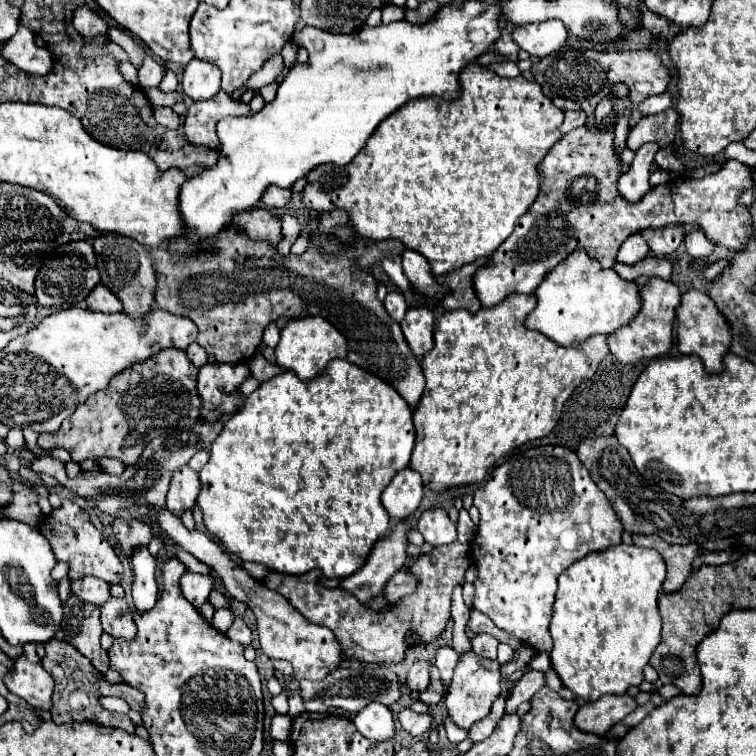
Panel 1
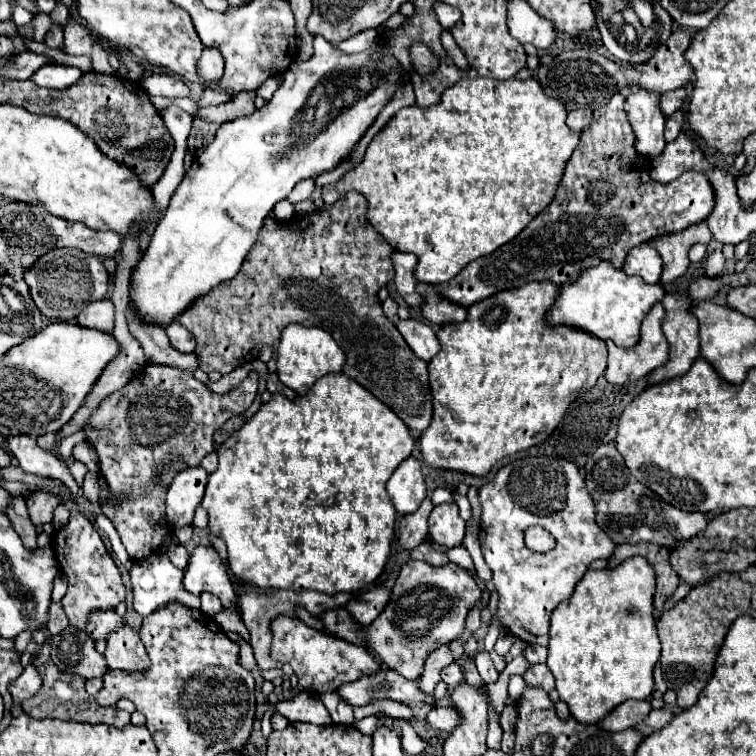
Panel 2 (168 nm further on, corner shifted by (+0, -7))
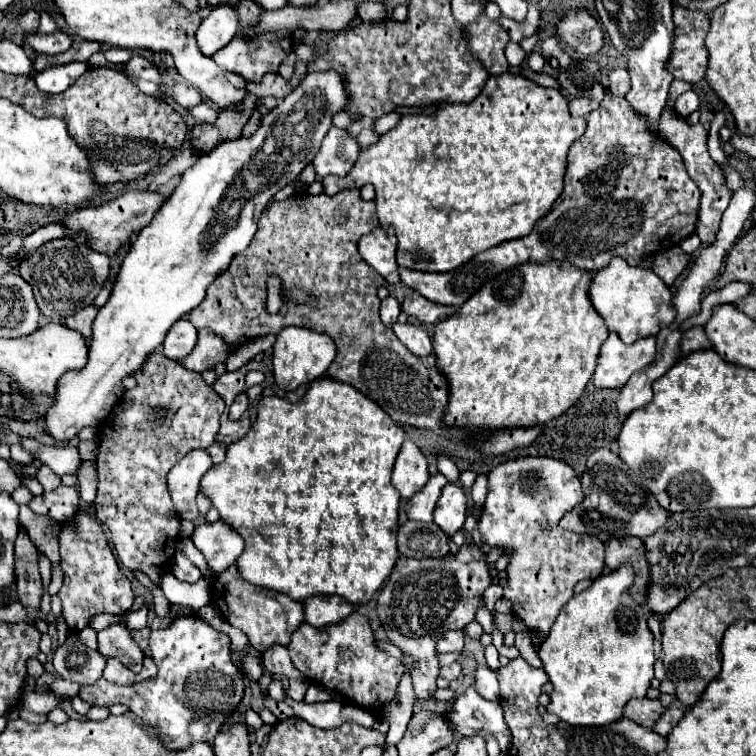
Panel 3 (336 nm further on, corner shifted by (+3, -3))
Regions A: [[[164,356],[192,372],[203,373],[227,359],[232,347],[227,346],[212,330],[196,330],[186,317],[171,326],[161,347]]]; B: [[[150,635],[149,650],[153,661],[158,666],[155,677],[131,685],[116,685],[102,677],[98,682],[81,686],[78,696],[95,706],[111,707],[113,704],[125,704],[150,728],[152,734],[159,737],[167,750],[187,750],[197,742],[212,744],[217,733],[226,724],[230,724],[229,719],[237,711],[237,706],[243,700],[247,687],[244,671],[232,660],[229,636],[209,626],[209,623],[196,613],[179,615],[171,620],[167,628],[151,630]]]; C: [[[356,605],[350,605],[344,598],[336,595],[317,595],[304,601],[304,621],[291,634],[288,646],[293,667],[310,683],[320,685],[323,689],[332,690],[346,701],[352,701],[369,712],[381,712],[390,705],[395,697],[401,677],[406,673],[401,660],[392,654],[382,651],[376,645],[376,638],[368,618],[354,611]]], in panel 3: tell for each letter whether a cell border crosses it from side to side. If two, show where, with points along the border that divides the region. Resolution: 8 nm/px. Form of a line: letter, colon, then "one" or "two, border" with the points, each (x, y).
A: two, border (198, 331), (196, 344), (187, 355), (176, 361)
B: one
C: two, border (354, 612), (338, 623), (321, 627), (303, 621)

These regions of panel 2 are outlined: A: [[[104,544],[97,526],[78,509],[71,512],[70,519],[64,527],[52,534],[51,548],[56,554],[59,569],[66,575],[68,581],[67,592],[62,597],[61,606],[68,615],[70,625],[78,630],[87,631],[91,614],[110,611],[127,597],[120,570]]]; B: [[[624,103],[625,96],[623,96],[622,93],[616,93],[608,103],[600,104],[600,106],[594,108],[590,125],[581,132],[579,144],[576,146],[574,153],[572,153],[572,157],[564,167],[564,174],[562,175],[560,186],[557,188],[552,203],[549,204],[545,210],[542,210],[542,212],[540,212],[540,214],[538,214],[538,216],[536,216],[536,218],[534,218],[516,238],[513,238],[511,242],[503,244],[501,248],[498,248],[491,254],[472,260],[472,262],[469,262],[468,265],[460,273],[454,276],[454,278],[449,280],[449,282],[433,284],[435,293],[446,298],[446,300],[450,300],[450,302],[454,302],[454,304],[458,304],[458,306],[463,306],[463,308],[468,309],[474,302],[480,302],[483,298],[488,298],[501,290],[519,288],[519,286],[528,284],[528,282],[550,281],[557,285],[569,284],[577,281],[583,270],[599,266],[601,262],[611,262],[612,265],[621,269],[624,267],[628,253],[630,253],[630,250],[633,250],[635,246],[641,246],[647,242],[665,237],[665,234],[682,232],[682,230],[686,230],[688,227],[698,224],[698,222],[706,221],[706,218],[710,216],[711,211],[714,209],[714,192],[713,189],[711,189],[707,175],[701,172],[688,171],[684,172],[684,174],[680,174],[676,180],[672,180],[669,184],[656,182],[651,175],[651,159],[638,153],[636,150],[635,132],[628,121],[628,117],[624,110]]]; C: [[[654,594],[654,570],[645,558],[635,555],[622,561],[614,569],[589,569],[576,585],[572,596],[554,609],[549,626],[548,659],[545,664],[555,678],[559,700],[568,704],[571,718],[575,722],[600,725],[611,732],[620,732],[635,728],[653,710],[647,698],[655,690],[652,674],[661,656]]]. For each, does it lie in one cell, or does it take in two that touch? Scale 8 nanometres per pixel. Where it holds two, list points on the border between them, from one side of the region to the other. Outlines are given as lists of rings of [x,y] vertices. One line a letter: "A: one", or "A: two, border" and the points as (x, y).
A: one
B: one
C: two, border (646, 700), (626, 699), (598, 724)

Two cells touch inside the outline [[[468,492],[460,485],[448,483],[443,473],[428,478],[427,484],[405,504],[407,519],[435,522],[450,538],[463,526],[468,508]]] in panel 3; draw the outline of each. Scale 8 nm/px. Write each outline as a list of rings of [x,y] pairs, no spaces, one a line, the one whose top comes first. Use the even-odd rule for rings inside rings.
[[[443,473],[428,478],[427,484],[405,504],[407,519],[420,522],[433,521],[433,509],[439,500],[442,488],[448,483]]]
[[[447,483],[442,488],[435,509],[433,521],[450,538],[463,526],[468,508],[468,492],[460,485]]]

